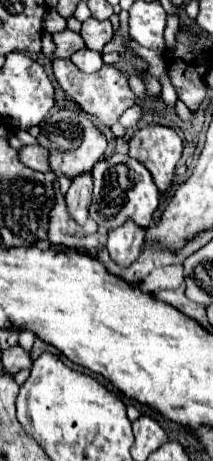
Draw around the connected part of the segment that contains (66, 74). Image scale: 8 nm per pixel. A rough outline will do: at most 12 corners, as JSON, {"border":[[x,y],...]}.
{"border":[[51,33],[43,53],[67,99],[111,127],[135,103],[113,65],[87,75],[55,57]]}

